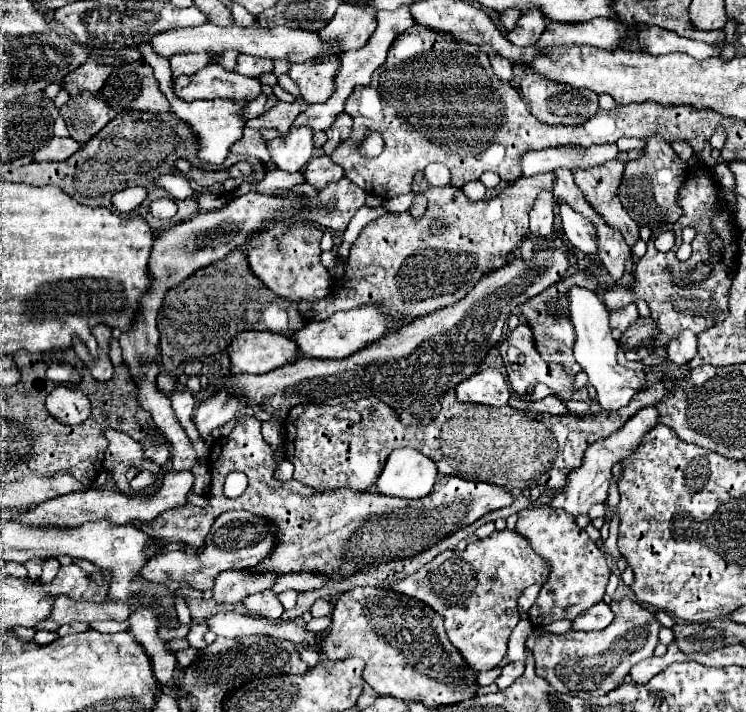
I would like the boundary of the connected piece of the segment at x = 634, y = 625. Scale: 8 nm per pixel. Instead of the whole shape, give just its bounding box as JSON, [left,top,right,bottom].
[527,598,661,696]

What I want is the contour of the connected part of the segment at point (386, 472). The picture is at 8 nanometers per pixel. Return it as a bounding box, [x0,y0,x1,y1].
[377,448,437,498]

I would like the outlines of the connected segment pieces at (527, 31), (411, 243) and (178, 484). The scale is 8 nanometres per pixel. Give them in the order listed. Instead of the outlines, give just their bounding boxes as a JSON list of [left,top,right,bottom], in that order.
[[507,10,545,46],[299,171,553,320],[15,470,193,526]]

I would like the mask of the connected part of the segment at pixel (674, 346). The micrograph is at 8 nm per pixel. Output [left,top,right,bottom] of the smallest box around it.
[665,330,697,366]

